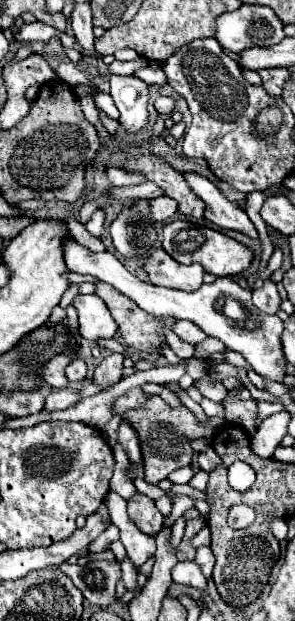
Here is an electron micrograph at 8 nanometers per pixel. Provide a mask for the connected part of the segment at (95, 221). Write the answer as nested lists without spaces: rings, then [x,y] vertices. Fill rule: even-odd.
[[[95,210],[95,214],[91,216],[91,220],[85,224],[85,228],[93,234],[93,236],[101,236],[103,232],[103,220],[105,220],[105,212],[103,210]]]

